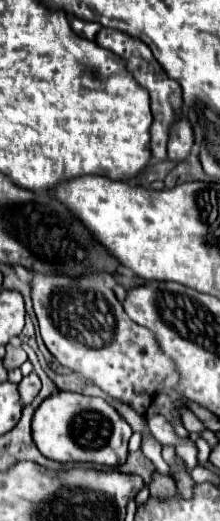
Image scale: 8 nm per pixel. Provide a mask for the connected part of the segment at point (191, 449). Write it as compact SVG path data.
M184 439L184 443L180 443L178 447L176 447L176 455L182 459L182 463L184 463L184 467L188 469L188 471L192 471L198 463L196 463L196 447L194 447L194 443L192 441L188 441L188 439Z

